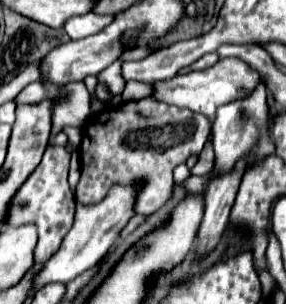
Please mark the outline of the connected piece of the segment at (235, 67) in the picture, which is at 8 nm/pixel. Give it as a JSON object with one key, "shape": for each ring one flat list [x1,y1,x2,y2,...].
{"shape":[[223,58,217,64,213,64,211,68,205,68,199,72,189,72,189,74,177,74,171,80,157,82,153,98,181,106,181,108,189,108,193,112,201,112,209,120,213,120,215,110,219,106,247,98,257,88,259,82,265,82,263,76,257,70,253,70,251,66,247,66,247,62,243,62,239,58]]}

